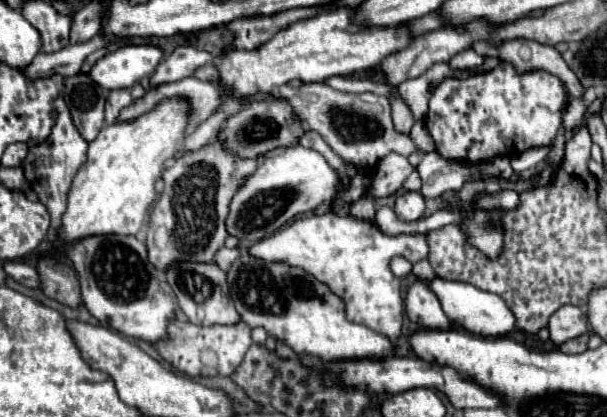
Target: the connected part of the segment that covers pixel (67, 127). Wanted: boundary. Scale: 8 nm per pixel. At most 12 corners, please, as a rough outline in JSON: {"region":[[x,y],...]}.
{"region":[[63,95],[41,145],[29,147],[25,179],[51,215],[51,241],[87,141]]}

